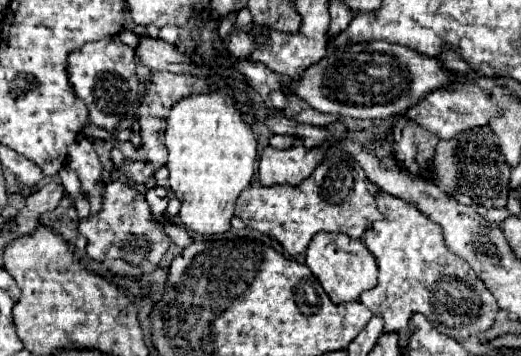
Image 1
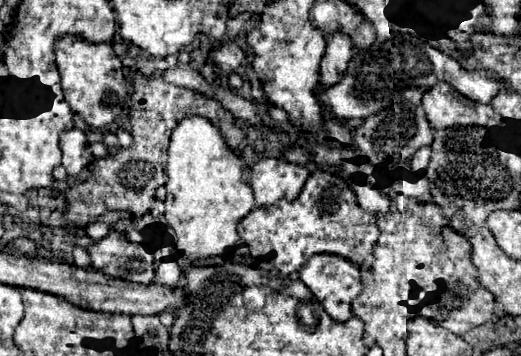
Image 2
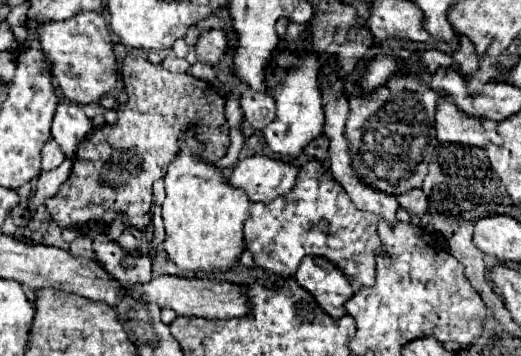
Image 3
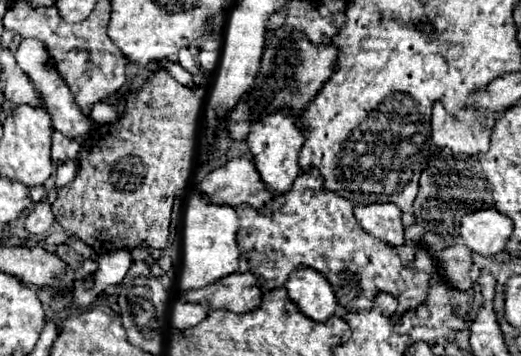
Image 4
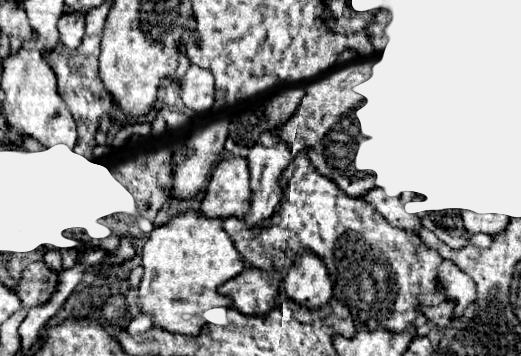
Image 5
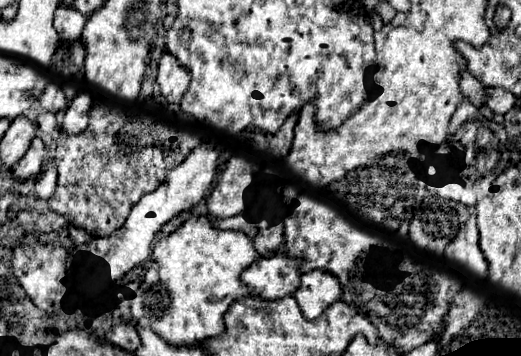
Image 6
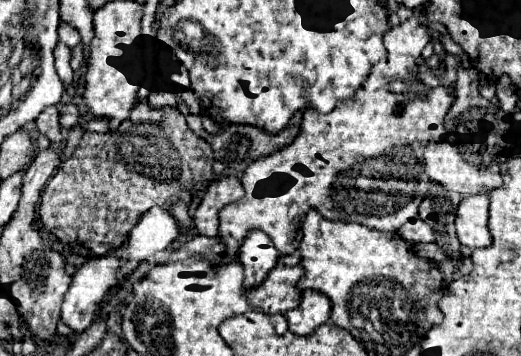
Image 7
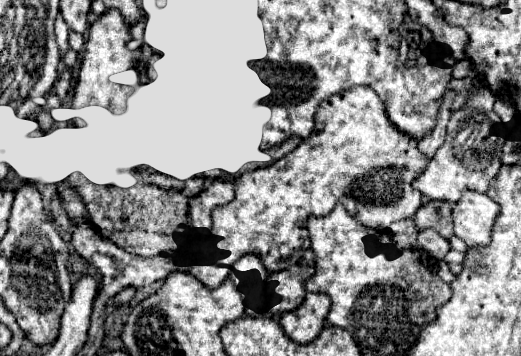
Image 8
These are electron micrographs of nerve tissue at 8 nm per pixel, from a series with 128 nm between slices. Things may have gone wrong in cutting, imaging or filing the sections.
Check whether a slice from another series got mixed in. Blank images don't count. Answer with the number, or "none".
none

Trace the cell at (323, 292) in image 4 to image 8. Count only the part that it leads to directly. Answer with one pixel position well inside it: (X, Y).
(304, 325)

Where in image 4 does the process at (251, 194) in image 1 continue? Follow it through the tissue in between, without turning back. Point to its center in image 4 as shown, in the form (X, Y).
(319, 231)

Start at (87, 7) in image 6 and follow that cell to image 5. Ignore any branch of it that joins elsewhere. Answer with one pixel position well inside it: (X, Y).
(79, 1)

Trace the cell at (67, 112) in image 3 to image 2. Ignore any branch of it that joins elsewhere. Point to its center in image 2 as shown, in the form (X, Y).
(77, 153)

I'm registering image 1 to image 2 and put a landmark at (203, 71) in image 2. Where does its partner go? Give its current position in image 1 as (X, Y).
(202, 61)

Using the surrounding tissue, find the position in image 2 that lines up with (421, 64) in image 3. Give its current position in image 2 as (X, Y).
(420, 54)

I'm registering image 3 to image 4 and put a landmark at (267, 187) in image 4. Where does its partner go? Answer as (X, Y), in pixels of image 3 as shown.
(274, 189)

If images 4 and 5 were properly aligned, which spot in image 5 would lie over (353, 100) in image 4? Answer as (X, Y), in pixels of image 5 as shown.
(355, 74)

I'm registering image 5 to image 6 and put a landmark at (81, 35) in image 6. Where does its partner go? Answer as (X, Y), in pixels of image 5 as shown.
(91, 47)

